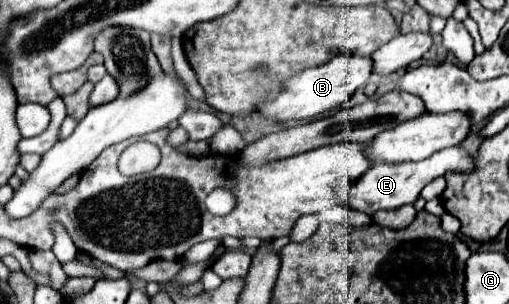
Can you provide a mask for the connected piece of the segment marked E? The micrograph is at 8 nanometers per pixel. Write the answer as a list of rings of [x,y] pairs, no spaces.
[[[449,147],[443,151],[437,151],[429,159],[423,161],[403,161],[401,165],[381,165],[377,163],[371,167],[361,181],[357,181],[349,195],[349,205],[353,205],[357,211],[363,211],[367,215],[379,211],[379,209],[397,209],[407,203],[415,203],[419,199],[419,193],[425,185],[429,185],[437,177],[445,177],[447,173],[473,173],[473,155],[469,155],[463,147]]]

